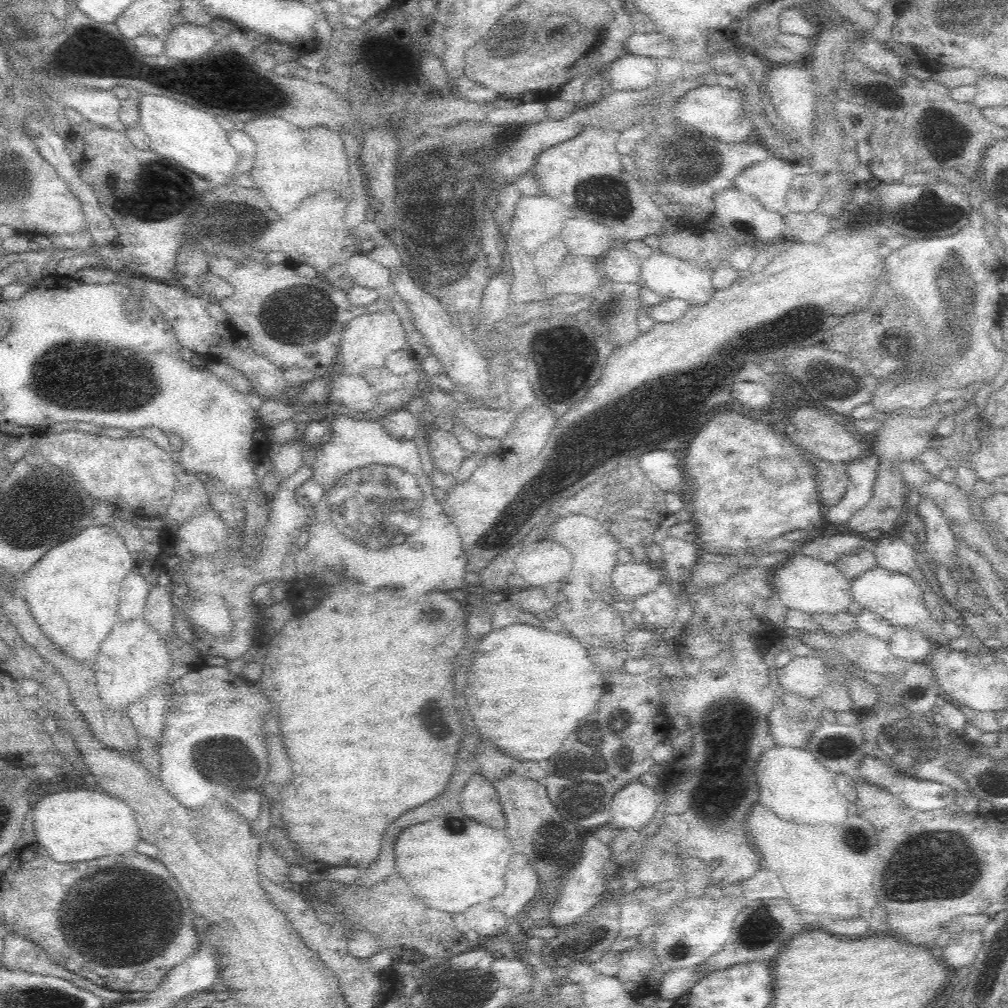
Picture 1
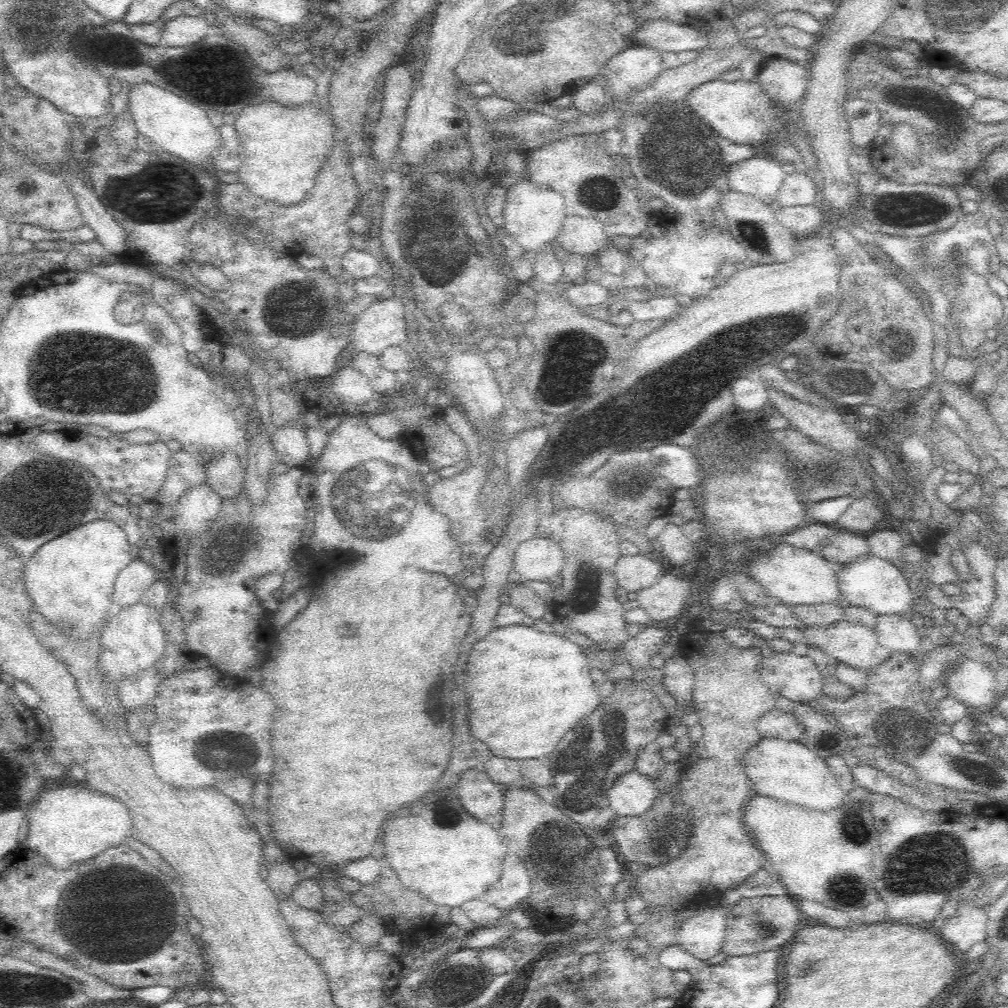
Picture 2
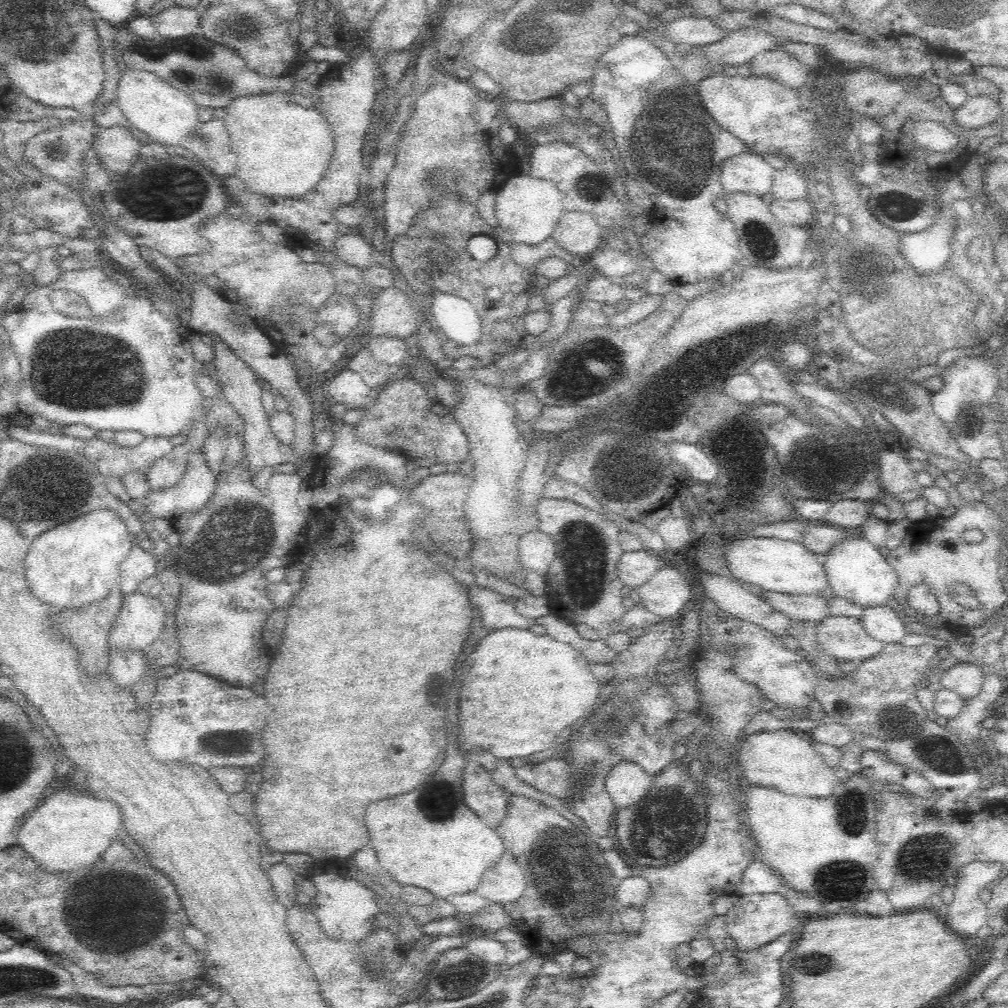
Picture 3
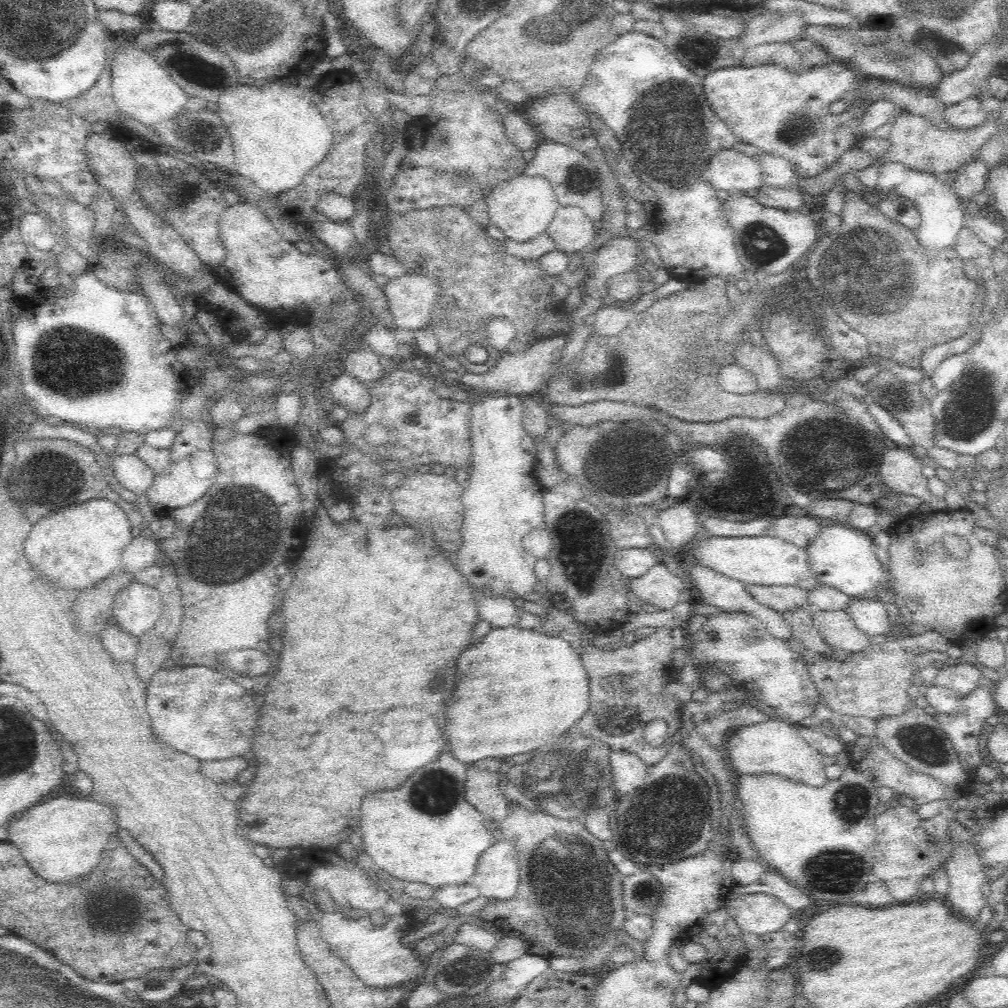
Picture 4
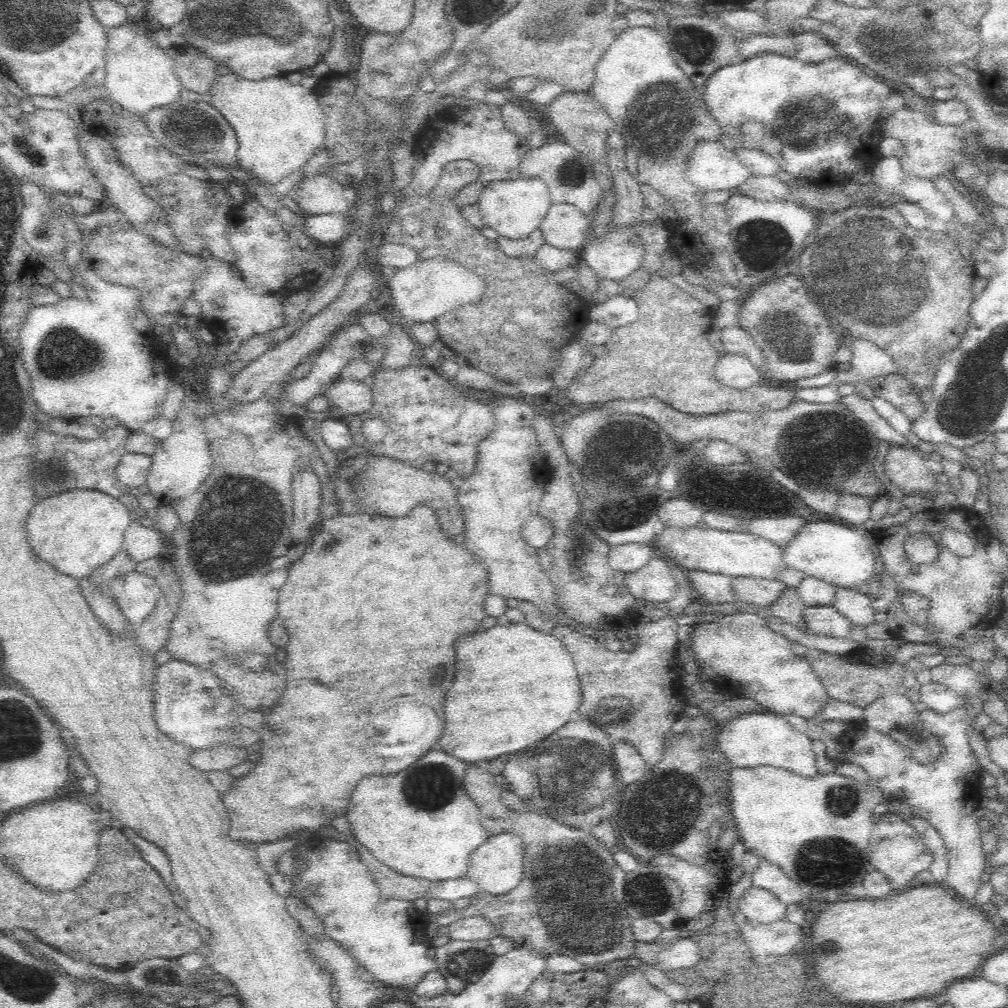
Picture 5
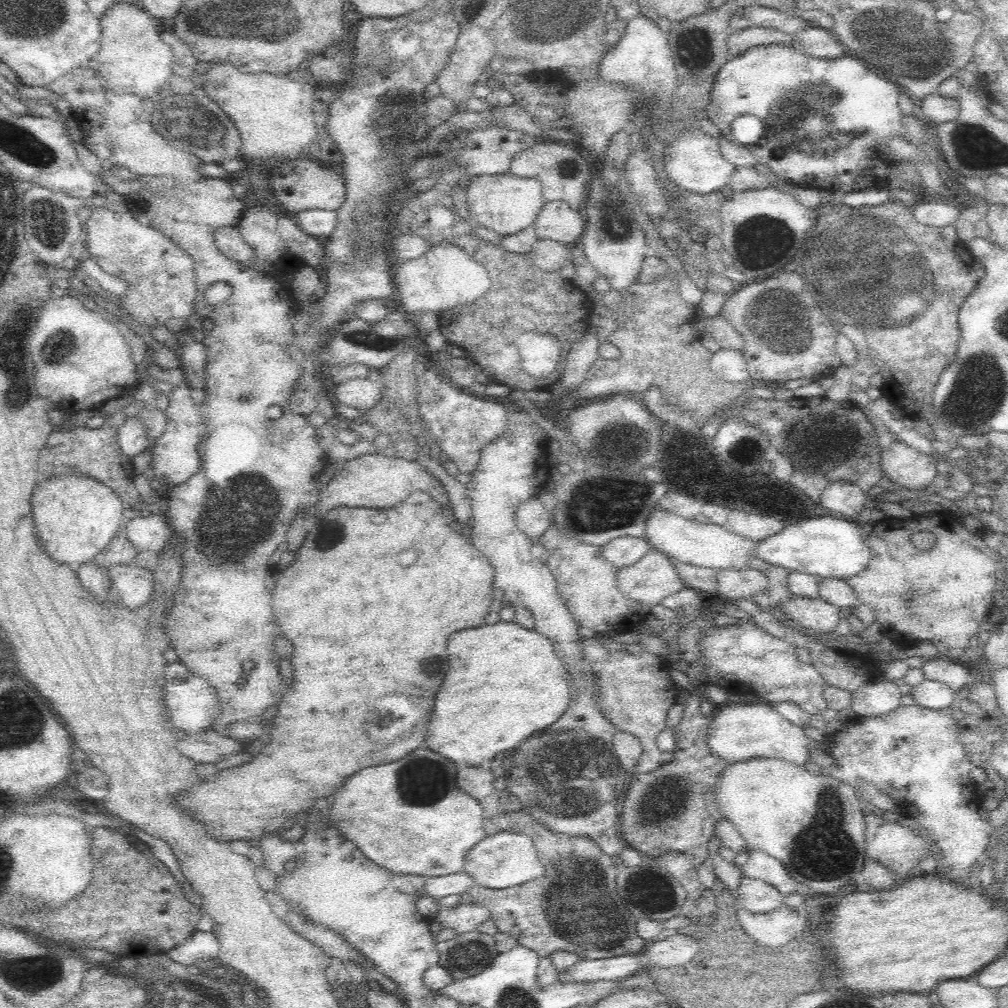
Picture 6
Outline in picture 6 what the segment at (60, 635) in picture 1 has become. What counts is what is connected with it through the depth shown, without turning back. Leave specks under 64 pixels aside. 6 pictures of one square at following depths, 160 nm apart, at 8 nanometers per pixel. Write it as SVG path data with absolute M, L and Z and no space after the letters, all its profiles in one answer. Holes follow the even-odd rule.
M66 472L43 480L32 496L32 512L46 552L52 560L78 570L101 553L126 523L118 494L92 477Z

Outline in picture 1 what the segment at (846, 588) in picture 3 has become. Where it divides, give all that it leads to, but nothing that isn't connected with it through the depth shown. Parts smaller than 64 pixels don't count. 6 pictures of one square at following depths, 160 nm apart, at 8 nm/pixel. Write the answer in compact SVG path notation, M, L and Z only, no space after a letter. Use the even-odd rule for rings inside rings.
M876 565L872 570L864 572L856 580L852 580L851 591L853 600L861 604L864 608L880 614L894 626L908 626L908 628L918 629L928 637L934 645L946 642L942 631L942 623L936 621L932 610L929 610L924 603L925 589L921 583L914 582L910 576L889 572L881 566Z

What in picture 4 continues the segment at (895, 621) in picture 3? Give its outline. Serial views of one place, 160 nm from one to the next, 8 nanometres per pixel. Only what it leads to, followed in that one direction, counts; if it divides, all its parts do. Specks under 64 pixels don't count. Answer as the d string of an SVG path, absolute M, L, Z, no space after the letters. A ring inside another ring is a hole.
M874 596L851 597L850 604L845 608L850 618L854 620L856 626L865 632L868 636L884 635L890 636L895 633L895 624L889 617L886 610L886 604L878 601Z

